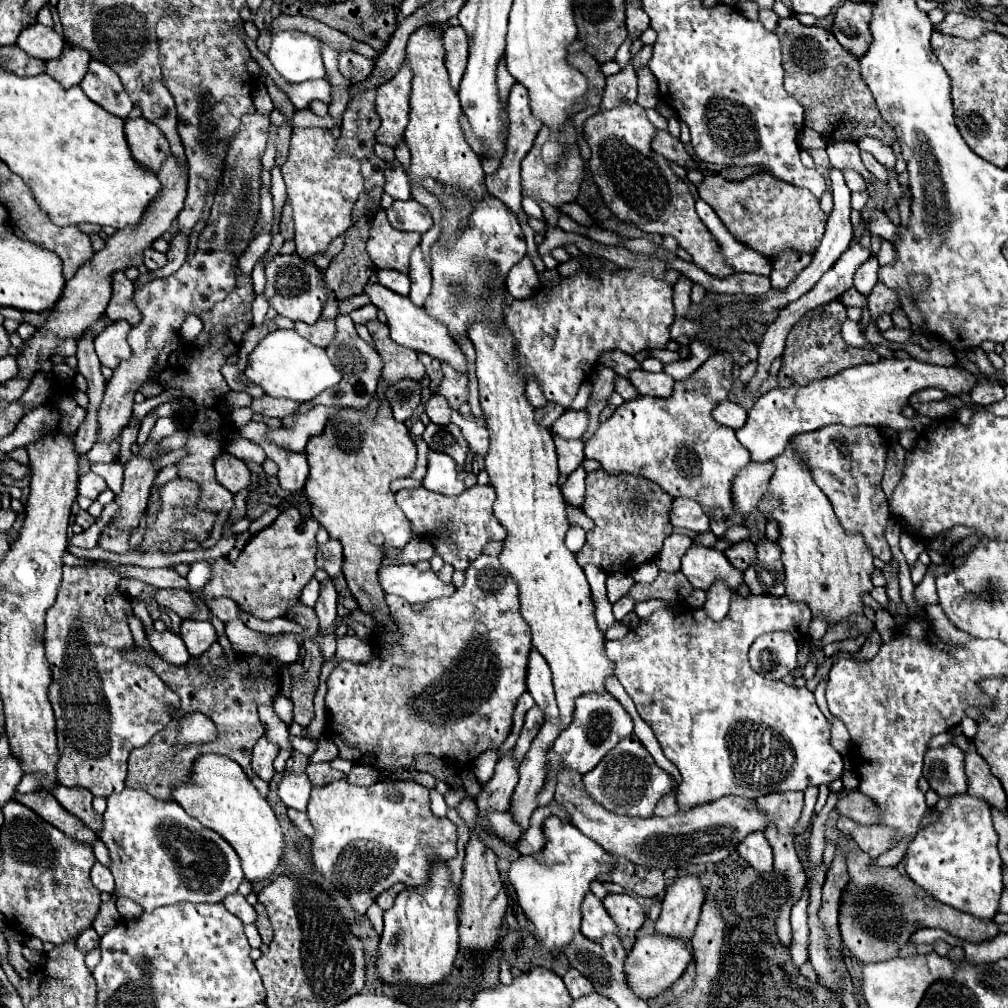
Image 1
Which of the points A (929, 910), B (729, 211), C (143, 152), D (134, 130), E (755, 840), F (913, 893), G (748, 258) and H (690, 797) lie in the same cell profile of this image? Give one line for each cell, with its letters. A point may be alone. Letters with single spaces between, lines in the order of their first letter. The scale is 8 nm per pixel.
A F
B
C D
E
G
H

